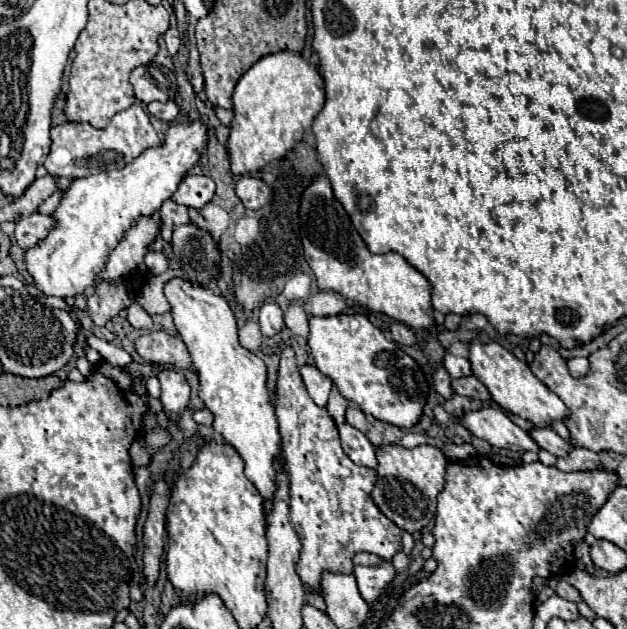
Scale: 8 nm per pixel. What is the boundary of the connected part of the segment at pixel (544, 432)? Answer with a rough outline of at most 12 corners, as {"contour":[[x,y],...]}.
{"contour":[[536,429],[528,433],[540,449],[564,457],[570,445],[552,429]]}

